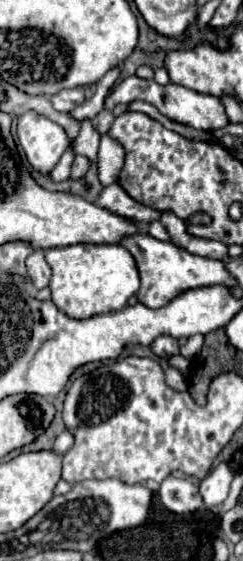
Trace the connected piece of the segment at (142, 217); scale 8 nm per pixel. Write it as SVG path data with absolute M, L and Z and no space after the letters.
M110 184L102 190L100 198L96 200L100 208L114 212L116 216L126 216L126 220L134 220L134 224L150 224L150 220L160 220L160 212L154 208L146 208L132 200L120 184Z

